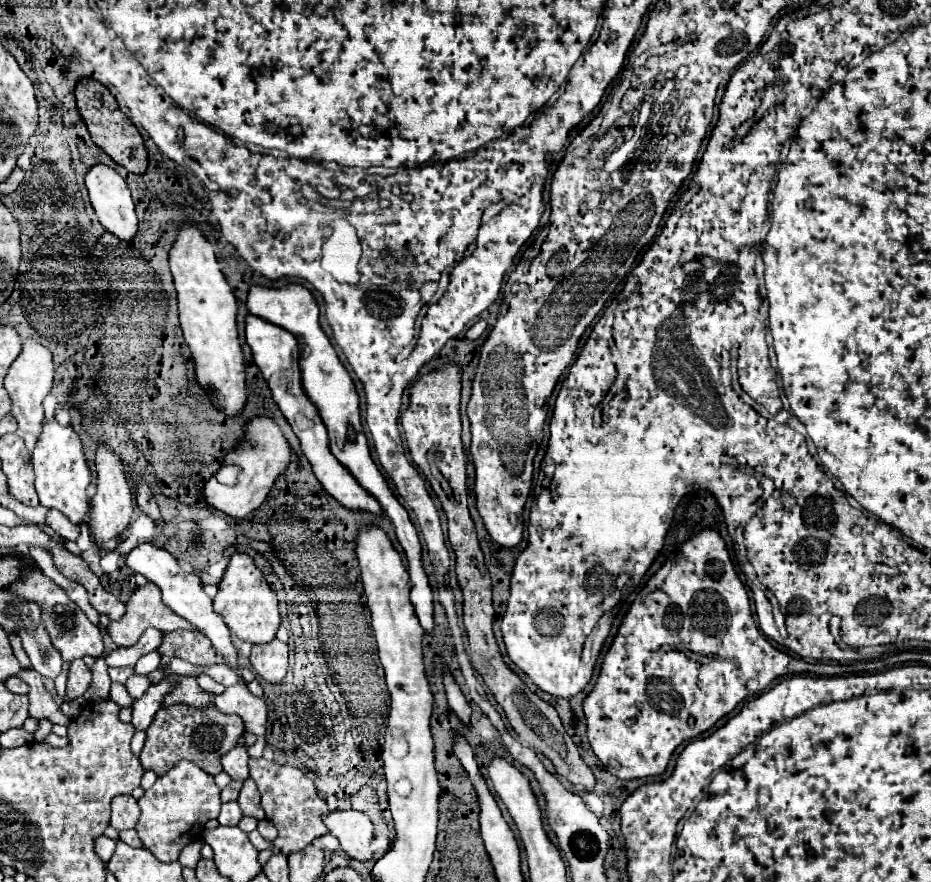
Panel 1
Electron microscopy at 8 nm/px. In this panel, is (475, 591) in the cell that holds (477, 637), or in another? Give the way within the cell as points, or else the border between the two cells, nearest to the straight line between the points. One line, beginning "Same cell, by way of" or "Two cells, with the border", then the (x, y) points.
Same cell, by way of (476, 614)

